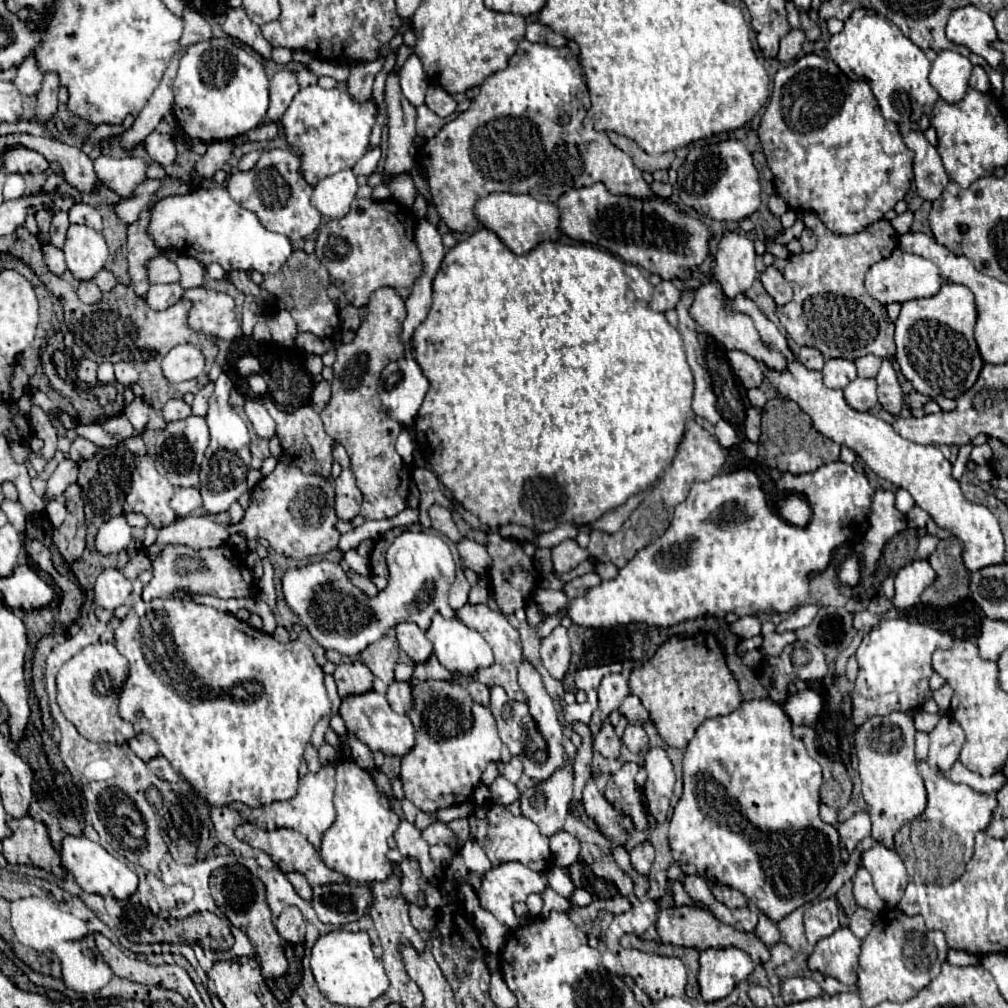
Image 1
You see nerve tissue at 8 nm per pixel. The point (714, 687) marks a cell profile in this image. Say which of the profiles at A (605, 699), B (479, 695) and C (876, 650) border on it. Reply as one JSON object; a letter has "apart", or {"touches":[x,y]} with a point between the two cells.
{"A":{"touches":[628,683]},"B":"apart","C":"apart"}

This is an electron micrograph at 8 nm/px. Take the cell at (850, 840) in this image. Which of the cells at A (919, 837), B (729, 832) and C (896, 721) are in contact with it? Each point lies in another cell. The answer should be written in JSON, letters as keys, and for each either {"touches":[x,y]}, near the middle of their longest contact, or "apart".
{"A":"apart","B":{"touches":[838,834]},"C":{"touches":[870,820]}}

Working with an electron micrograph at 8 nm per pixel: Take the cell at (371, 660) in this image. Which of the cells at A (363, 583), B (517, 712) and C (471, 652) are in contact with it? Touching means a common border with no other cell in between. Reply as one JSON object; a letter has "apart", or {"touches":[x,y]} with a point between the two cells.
{"A":"apart","B":"apart","C":"apart"}

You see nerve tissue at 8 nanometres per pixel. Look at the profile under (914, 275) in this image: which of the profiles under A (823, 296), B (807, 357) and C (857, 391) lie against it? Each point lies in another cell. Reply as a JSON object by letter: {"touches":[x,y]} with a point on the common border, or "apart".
{"A":{"touches":[865,276]},"B":"apart","C":"apart"}

